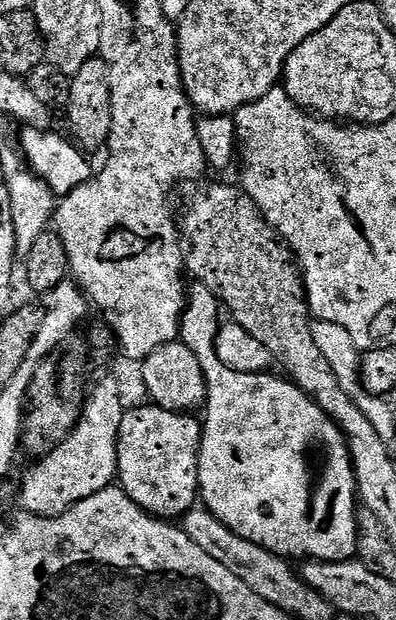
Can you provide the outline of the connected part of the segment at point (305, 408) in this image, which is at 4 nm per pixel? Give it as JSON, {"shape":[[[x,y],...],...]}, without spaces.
{"shape":[[[200,281],[192,282],[193,285],[189,285],[187,289],[187,307],[188,309],[184,312],[182,316],[182,321],[180,323],[180,338],[182,342],[186,344],[190,350],[195,353],[195,359],[197,364],[200,367],[205,368],[207,371],[206,375],[209,375],[208,379],[211,379],[211,383],[203,383],[203,385],[211,385],[211,391],[205,395],[204,401],[206,403],[205,410],[203,410],[203,417],[209,420],[209,427],[201,427],[201,438],[199,441],[199,495],[201,496],[202,506],[206,507],[211,514],[215,515],[216,518],[221,520],[223,524],[228,527],[233,533],[240,535],[242,539],[248,539],[249,542],[256,543],[257,545],[264,547],[266,551],[272,551],[274,555],[281,555],[284,559],[288,561],[296,561],[295,559],[303,559],[302,561],[351,561],[356,558],[355,550],[359,547],[359,531],[355,528],[355,503],[357,507],[357,492],[355,489],[355,468],[351,465],[351,453],[347,449],[346,440],[341,436],[340,428],[336,427],[334,423],[331,422],[331,418],[328,417],[326,413],[319,408],[318,403],[315,402],[312,396],[308,395],[307,392],[303,391],[301,388],[294,385],[294,383],[288,381],[286,378],[280,377],[278,379],[277,376],[273,375],[274,373],[252,373],[249,377],[235,377],[233,373],[227,373],[225,371],[225,366],[220,360],[218,360],[217,356],[214,354],[214,350],[212,348],[207,347],[207,349],[199,349],[199,337],[201,335],[201,321],[205,320],[206,317],[215,317],[218,315],[219,311],[221,312],[221,305],[219,301],[216,299],[214,294],[208,289],[205,284]]]}

